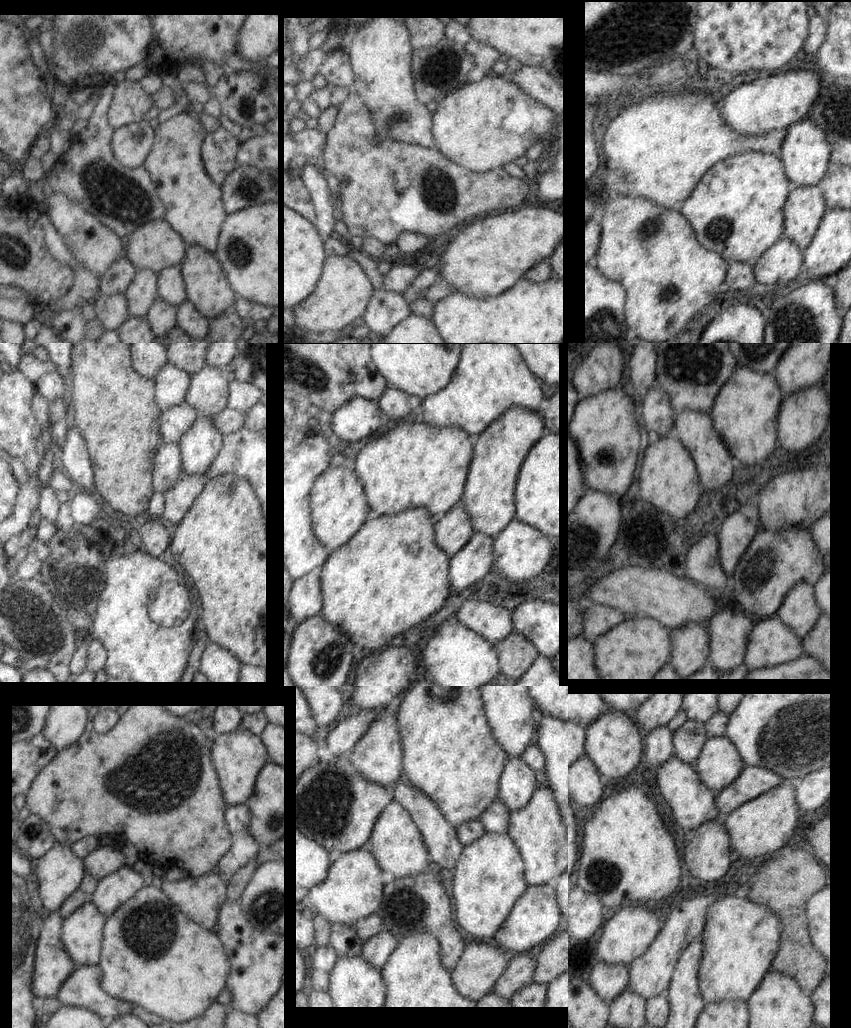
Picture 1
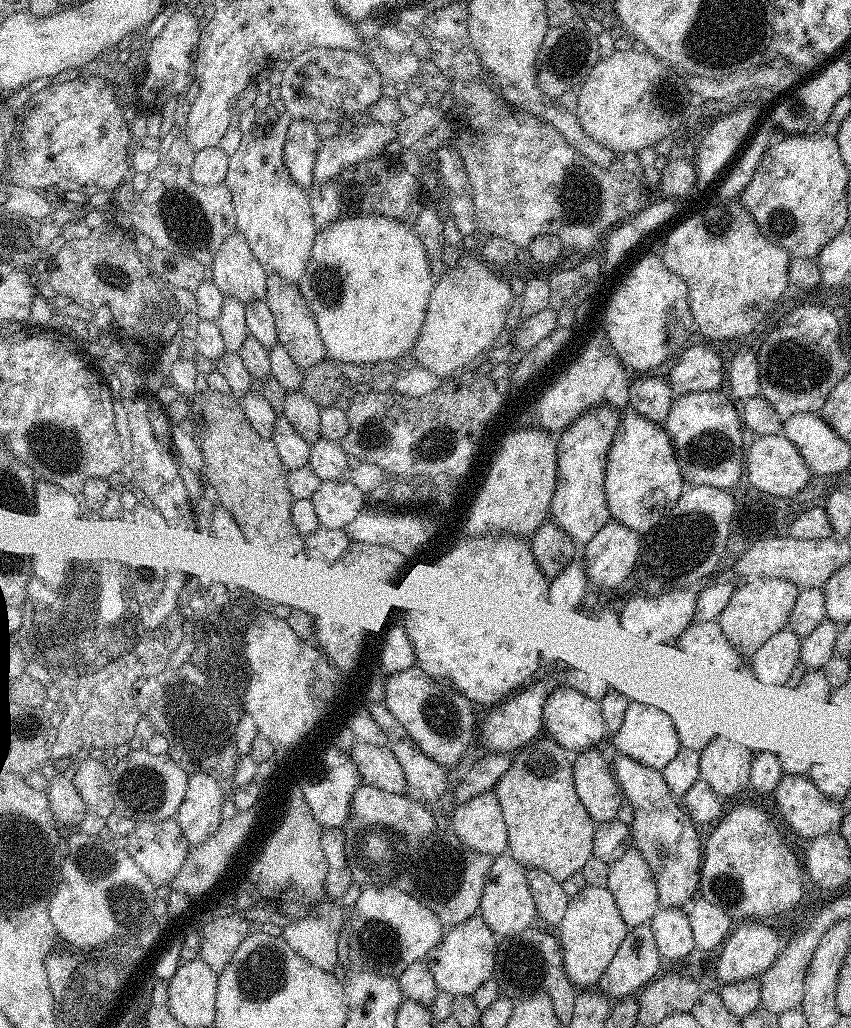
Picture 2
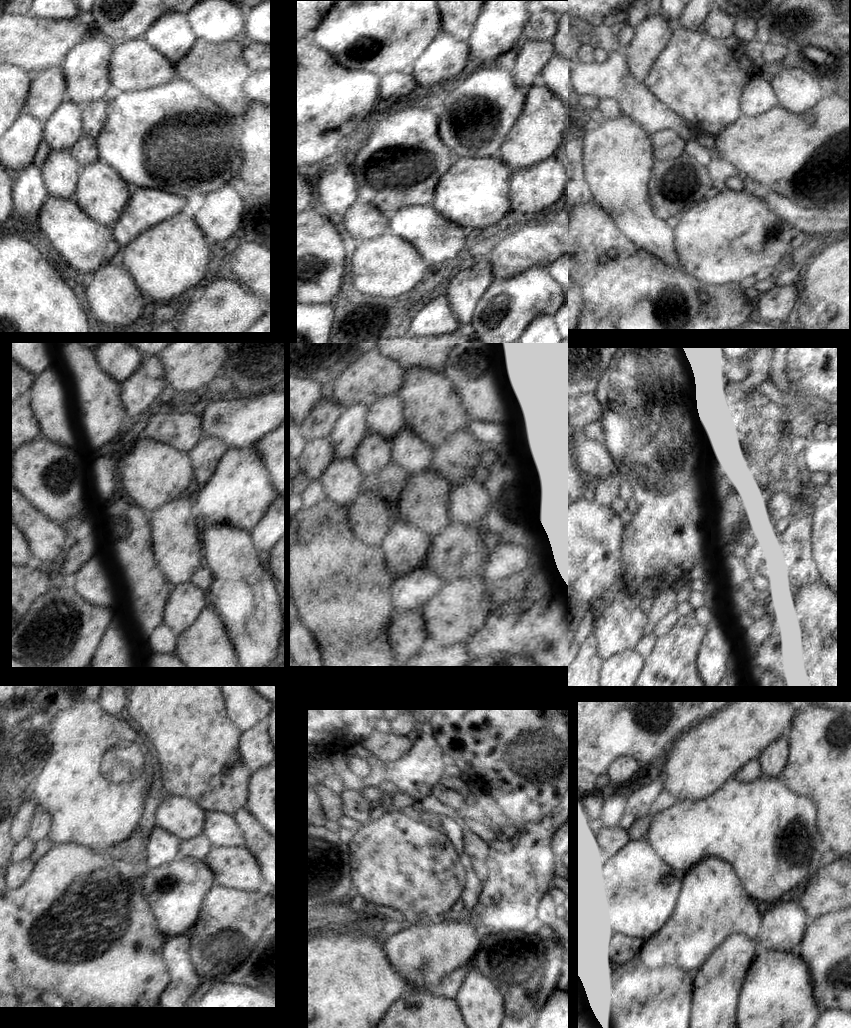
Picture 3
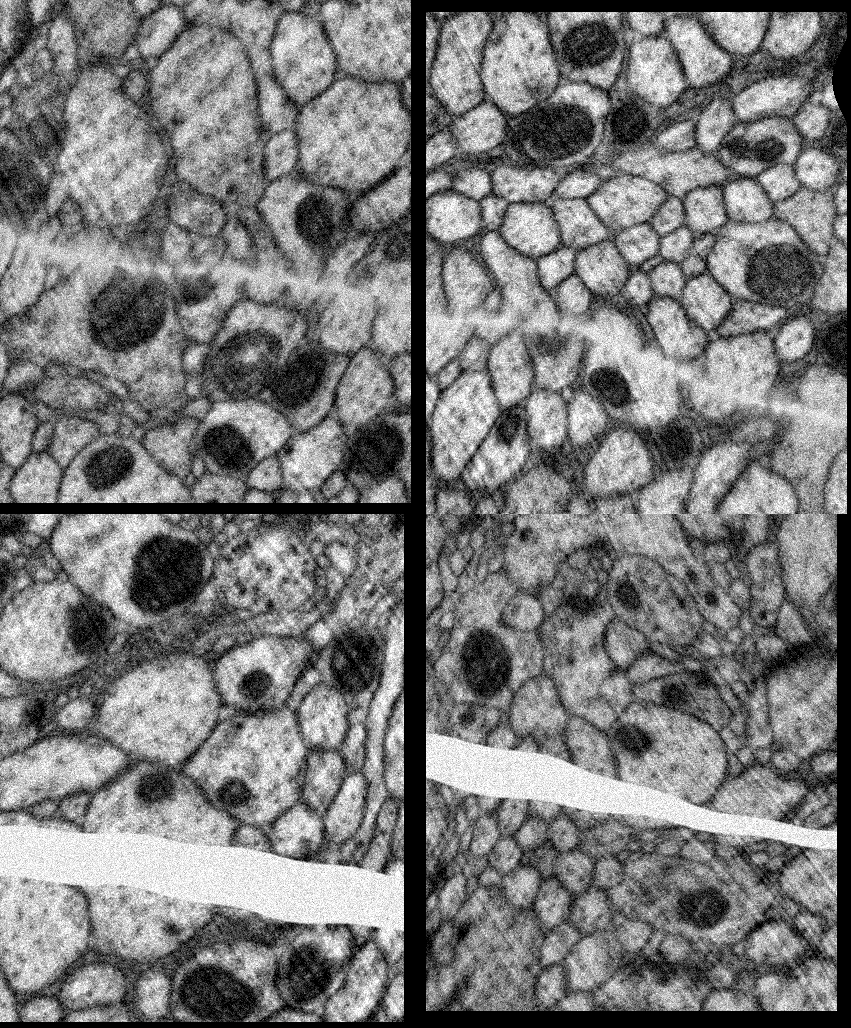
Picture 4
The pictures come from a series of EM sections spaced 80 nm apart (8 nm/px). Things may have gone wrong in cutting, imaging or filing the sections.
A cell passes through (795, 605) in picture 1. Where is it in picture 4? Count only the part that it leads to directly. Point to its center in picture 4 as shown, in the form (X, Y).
(780, 181)

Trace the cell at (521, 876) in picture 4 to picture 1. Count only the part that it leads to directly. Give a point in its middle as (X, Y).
(149, 356)

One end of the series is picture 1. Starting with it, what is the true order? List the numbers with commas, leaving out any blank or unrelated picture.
1, 3, 2, 4

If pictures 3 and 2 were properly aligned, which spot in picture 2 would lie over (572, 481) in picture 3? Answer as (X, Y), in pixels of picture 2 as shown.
(165, 4)

